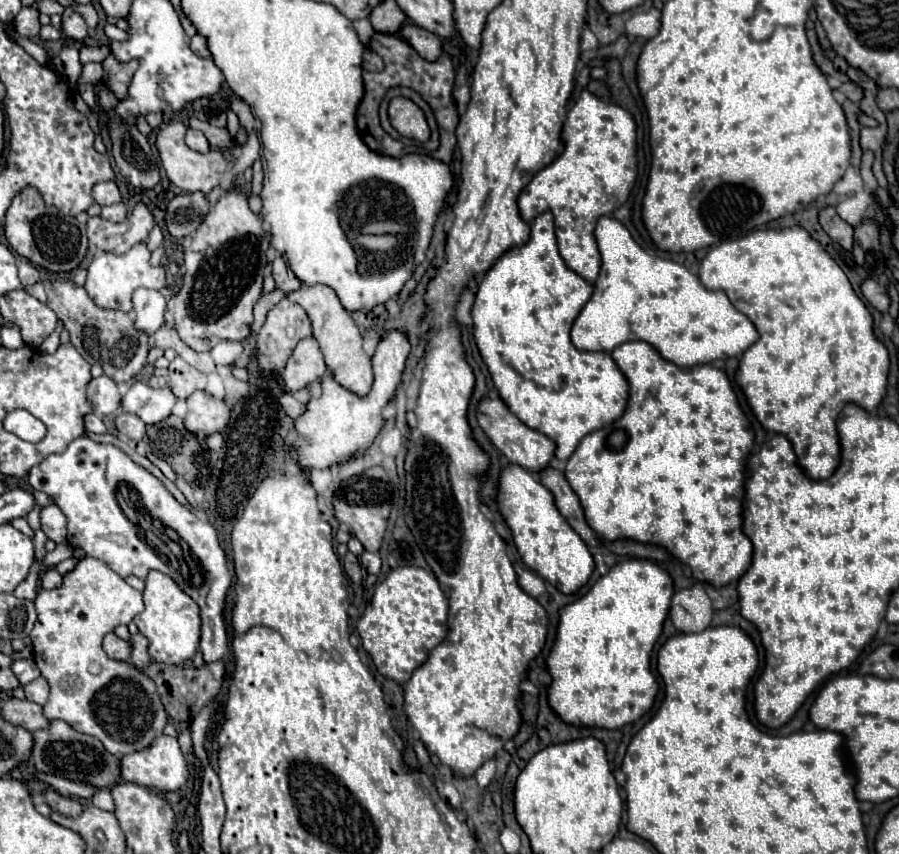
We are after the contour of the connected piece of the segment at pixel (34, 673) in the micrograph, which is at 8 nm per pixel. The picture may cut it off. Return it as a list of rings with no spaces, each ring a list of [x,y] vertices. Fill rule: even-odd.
[[[14,660],[12,662],[12,672],[18,676],[18,680],[22,684],[28,684],[28,682],[32,682],[40,676],[40,670],[34,664],[34,660]]]

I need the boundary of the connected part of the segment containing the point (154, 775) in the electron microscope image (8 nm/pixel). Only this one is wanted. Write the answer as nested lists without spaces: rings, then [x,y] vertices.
[[[162,734],[162,736],[156,736],[148,748],[122,758],[122,780],[148,786],[148,788],[156,788],[160,792],[174,792],[182,788],[188,780],[188,760],[180,750],[178,740]]]

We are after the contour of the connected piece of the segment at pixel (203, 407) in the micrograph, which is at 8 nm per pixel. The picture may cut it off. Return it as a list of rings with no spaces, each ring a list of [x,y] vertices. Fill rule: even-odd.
[[[196,390],[188,396],[188,414],[186,428],[194,434],[212,434],[222,432],[228,424],[230,408],[224,400],[218,400],[202,390]]]

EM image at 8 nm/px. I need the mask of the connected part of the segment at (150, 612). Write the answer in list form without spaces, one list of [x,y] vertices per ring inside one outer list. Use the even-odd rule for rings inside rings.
[[[152,570],[146,578],[144,604],[146,604],[146,610],[140,612],[134,618],[134,622],[138,630],[150,640],[150,648],[148,648],[150,656],[156,662],[164,662],[164,664],[184,664],[192,660],[200,642],[198,604],[190,596],[186,596],[170,576],[156,570]]]

